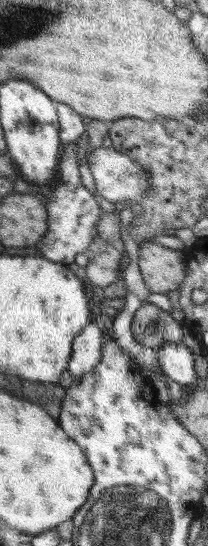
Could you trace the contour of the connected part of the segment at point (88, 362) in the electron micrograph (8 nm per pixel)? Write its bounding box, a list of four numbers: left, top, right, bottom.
[67,324,102,377]

